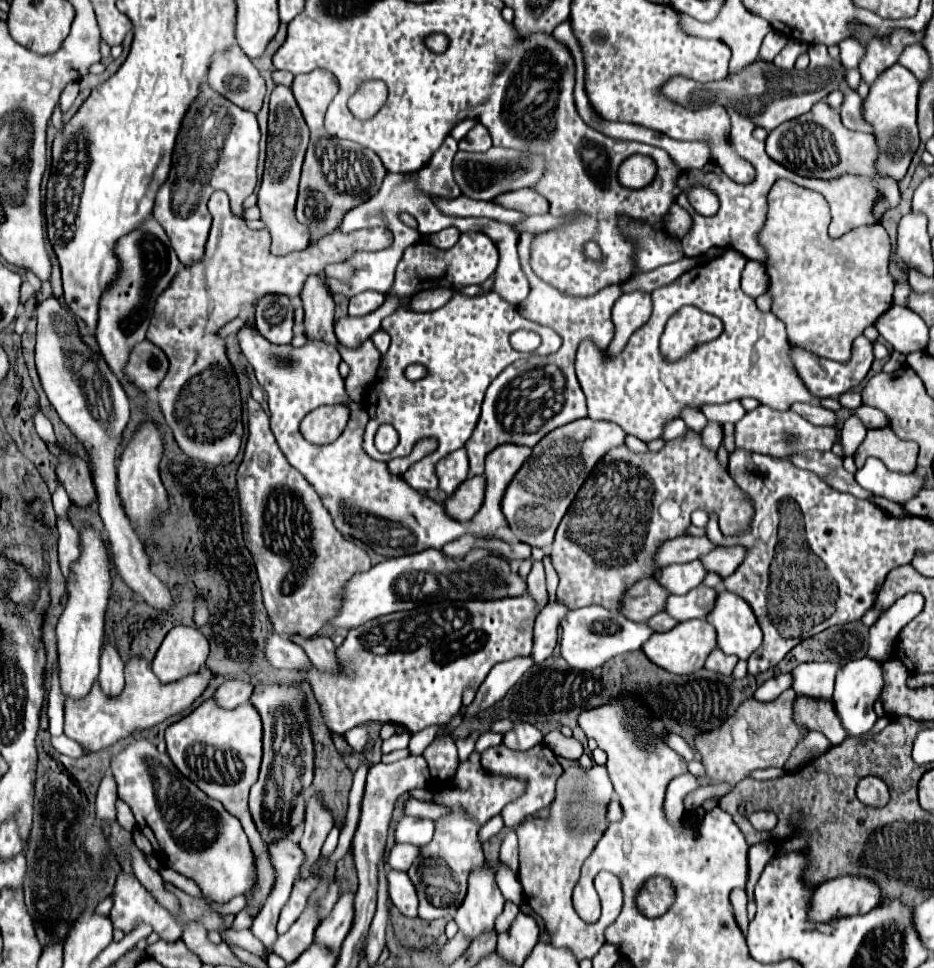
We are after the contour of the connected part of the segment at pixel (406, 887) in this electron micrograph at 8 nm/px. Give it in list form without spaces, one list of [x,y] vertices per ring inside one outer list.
[[[398,870],[388,872],[388,892],[392,904],[404,916],[412,916],[412,918],[418,916],[418,894],[406,872],[398,872]]]

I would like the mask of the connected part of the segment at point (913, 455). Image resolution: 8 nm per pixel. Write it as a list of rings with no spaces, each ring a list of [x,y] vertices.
[[[878,428],[878,430],[868,430],[866,440],[860,444],[856,450],[856,466],[862,468],[866,458],[880,458],[888,470],[892,472],[902,472],[910,474],[916,468],[916,458],[918,458],[918,444],[900,440],[890,428]]]

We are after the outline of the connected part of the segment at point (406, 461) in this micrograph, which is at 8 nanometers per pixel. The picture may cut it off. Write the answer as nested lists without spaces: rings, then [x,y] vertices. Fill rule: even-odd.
[[[414,456],[396,458],[396,460],[390,460],[390,462],[388,462],[388,470],[390,470],[392,474],[396,474],[396,476],[402,476],[402,474],[410,468],[410,464],[414,464]]]

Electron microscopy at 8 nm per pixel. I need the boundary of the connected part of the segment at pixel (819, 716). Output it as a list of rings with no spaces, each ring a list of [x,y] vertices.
[[[798,696],[794,704],[794,720],[806,726],[808,730],[820,730],[832,746],[838,746],[848,736],[842,728],[842,722],[834,710],[832,700],[820,700],[810,696]]]

